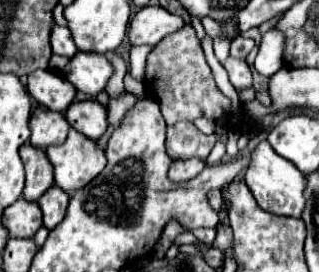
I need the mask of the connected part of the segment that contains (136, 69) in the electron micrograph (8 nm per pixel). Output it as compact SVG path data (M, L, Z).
M132 46L130 48L130 74L142 82L144 66L146 66L146 56L154 50L154 46Z

